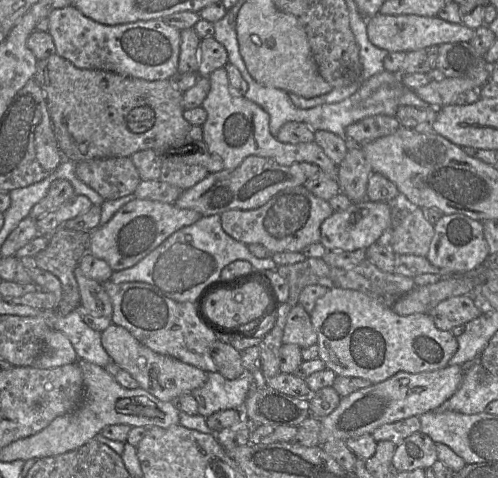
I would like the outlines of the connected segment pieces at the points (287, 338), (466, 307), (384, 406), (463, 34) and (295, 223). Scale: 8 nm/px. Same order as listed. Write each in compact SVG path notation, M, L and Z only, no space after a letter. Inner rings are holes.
M300 304L291 308L283 331L283 344L296 344L308 348L317 344L317 334L310 315Z
M468 295L445 299L429 312L435 326L442 331L451 331L456 326L465 325L480 314L472 296Z
M449 364L431 372L398 372L382 382L359 389L341 398L338 407L320 420L319 447L328 440L345 442L351 438L371 434L383 425L434 411L458 390L462 380L462 366Z
M381 13L366 18L366 27L369 41L376 47L385 49L388 52L410 52L445 43L470 42L475 31L463 23L450 23L437 16L422 17L418 15L385 15Z
M301 185L278 192L259 208L228 210L220 218L222 228L229 236L246 245L261 244L273 254L302 252L306 246L320 242L321 224L333 213L328 201L313 195Z

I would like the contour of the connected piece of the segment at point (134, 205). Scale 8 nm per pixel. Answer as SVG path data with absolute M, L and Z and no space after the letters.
M136 198L123 205L103 226L91 232L89 253L108 263L113 272L134 266L177 230L192 225L202 215L192 209Z

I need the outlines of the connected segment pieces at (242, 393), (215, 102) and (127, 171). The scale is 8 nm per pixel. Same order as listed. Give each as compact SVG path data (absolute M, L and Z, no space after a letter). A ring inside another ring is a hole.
M247 371L240 378L233 380L226 379L219 372L208 372L206 383L191 393L198 403L198 414L206 418L221 410L236 409L241 411L253 384L254 375Z
M224 67L216 69L208 77L210 91L201 106L207 112L207 119L201 126L203 142L211 153L221 157L225 169L235 169L247 156L256 155L271 158L283 166L301 162L313 163L327 176L338 181L338 166L316 142L290 144L280 142L274 137L269 130L269 114L245 96L234 92Z
M130 157L79 161L75 165L75 174L104 200L134 193L142 180Z

